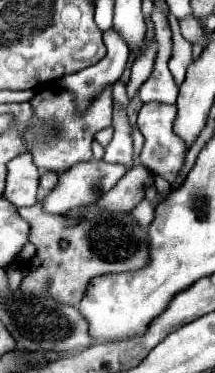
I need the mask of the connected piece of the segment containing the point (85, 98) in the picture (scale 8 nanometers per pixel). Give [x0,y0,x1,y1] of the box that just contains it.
[59,30,129,114]

